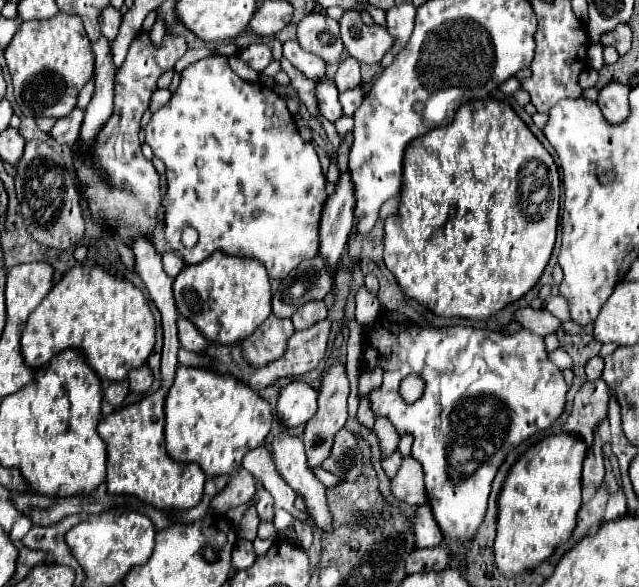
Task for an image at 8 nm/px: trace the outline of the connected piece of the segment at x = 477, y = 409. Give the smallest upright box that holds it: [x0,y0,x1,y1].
[360,315,568,569]

